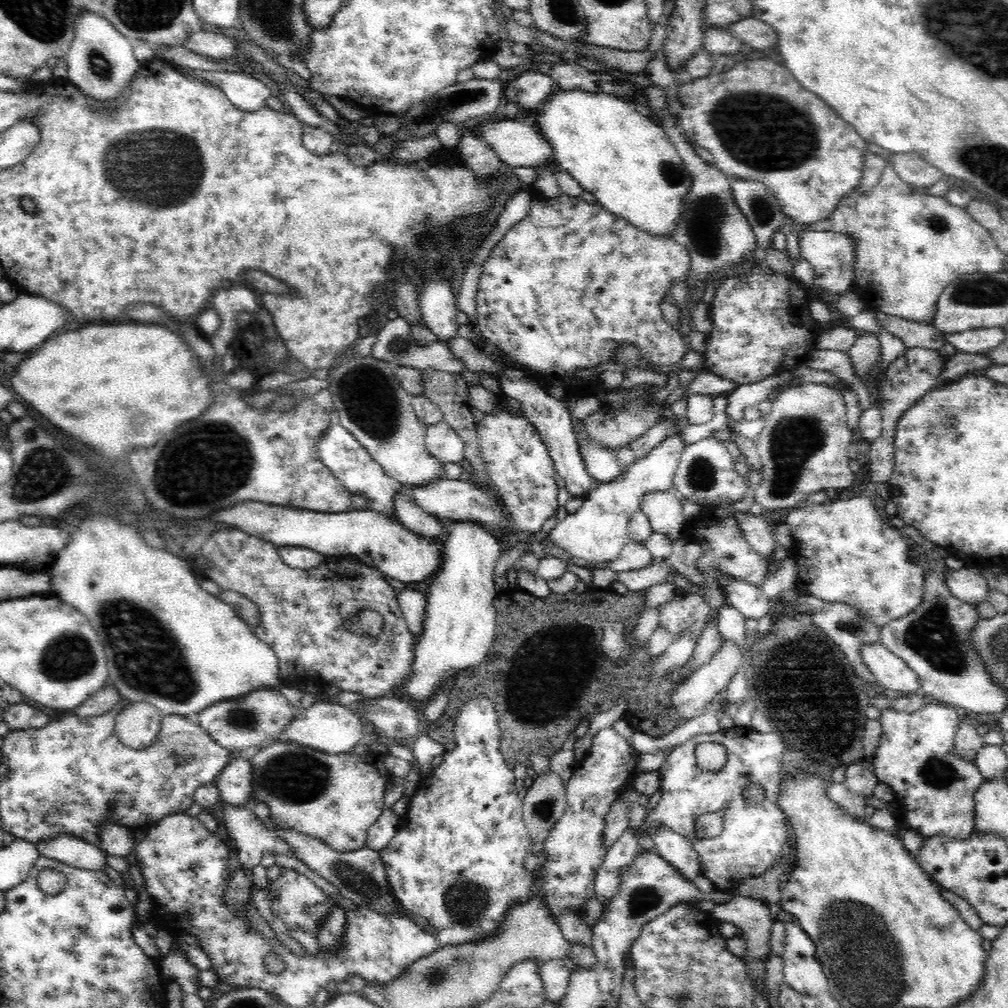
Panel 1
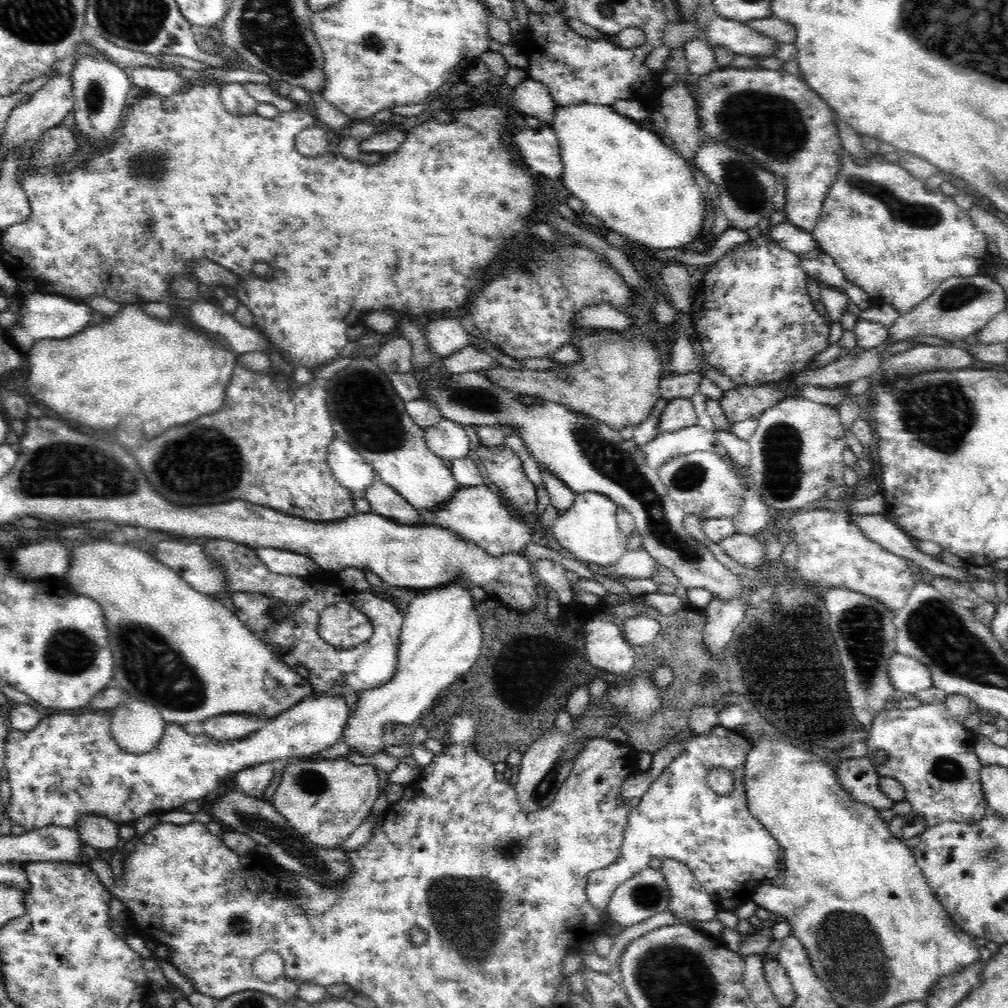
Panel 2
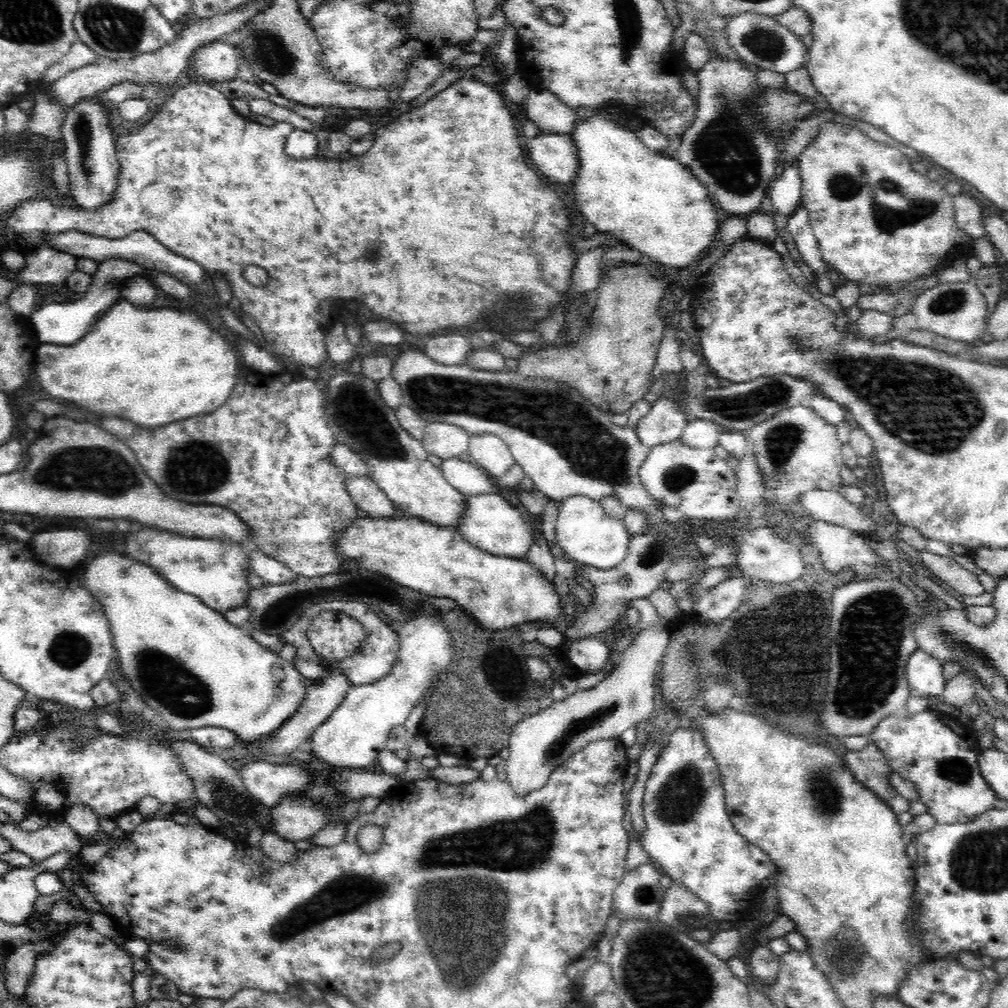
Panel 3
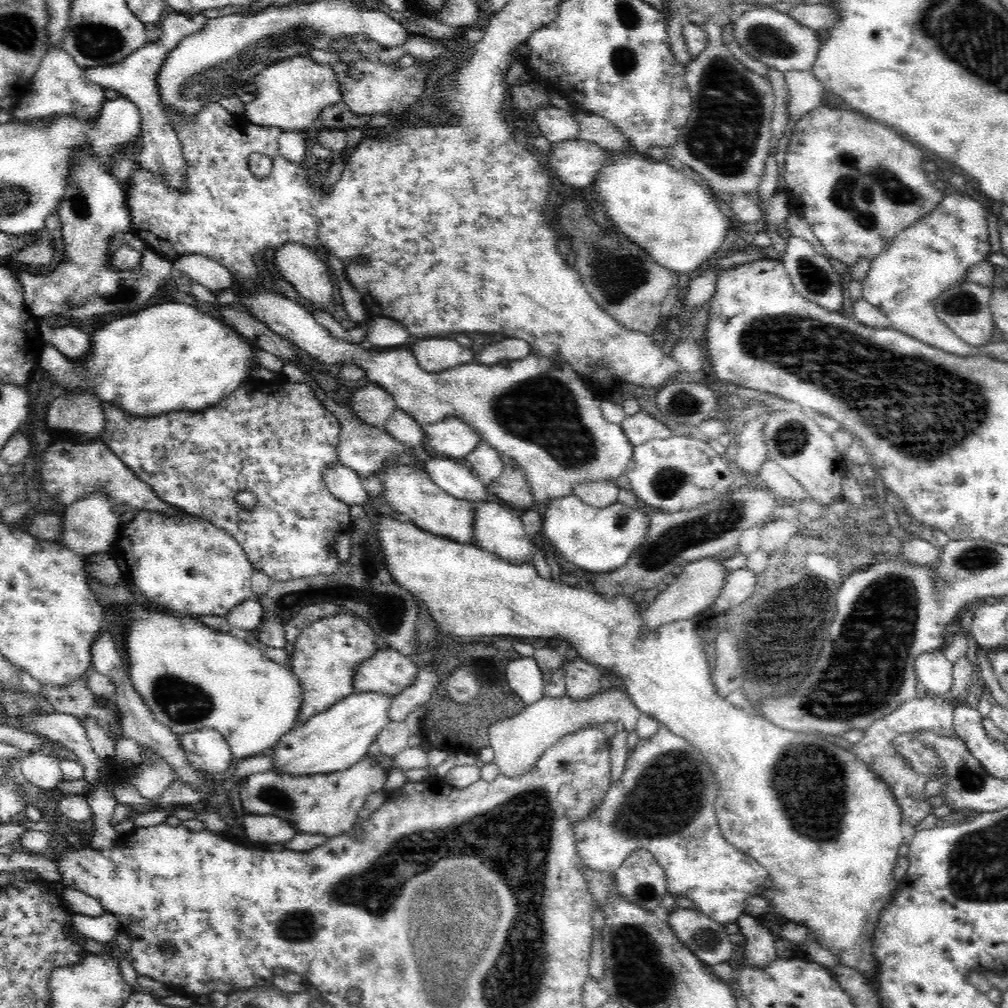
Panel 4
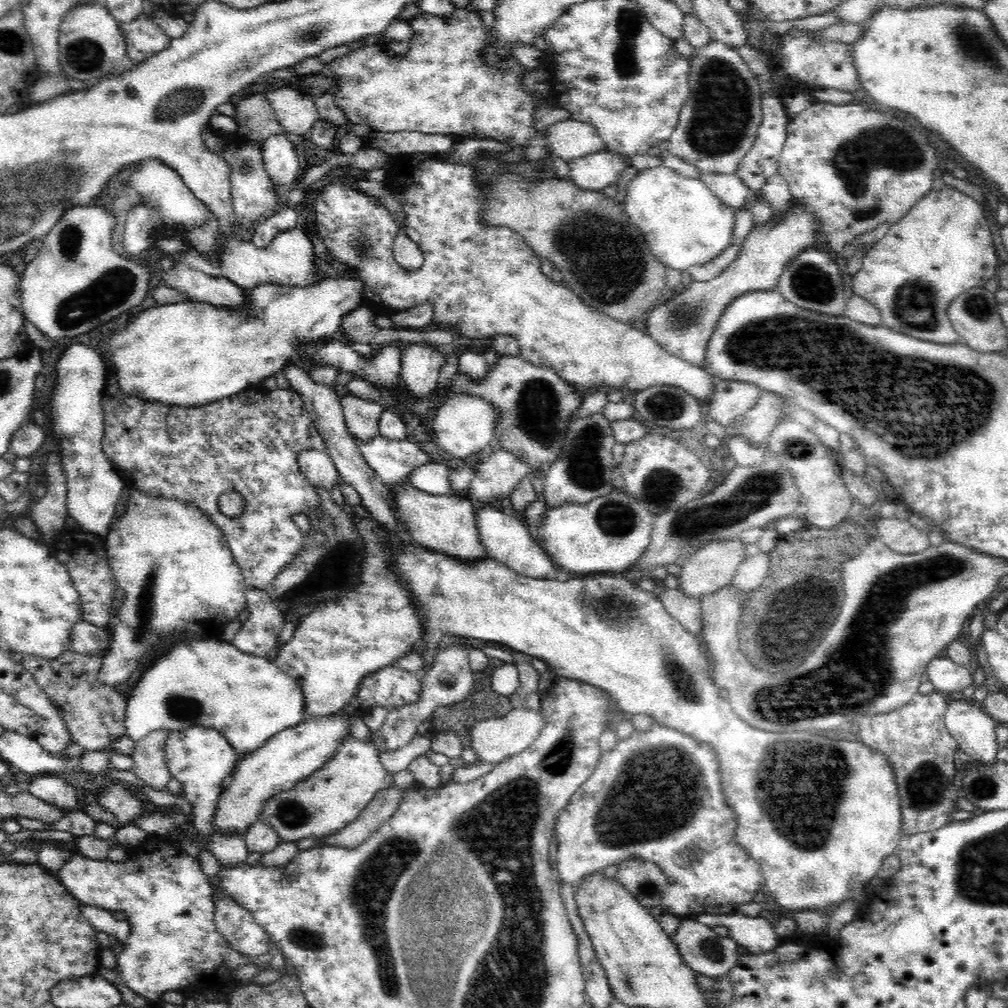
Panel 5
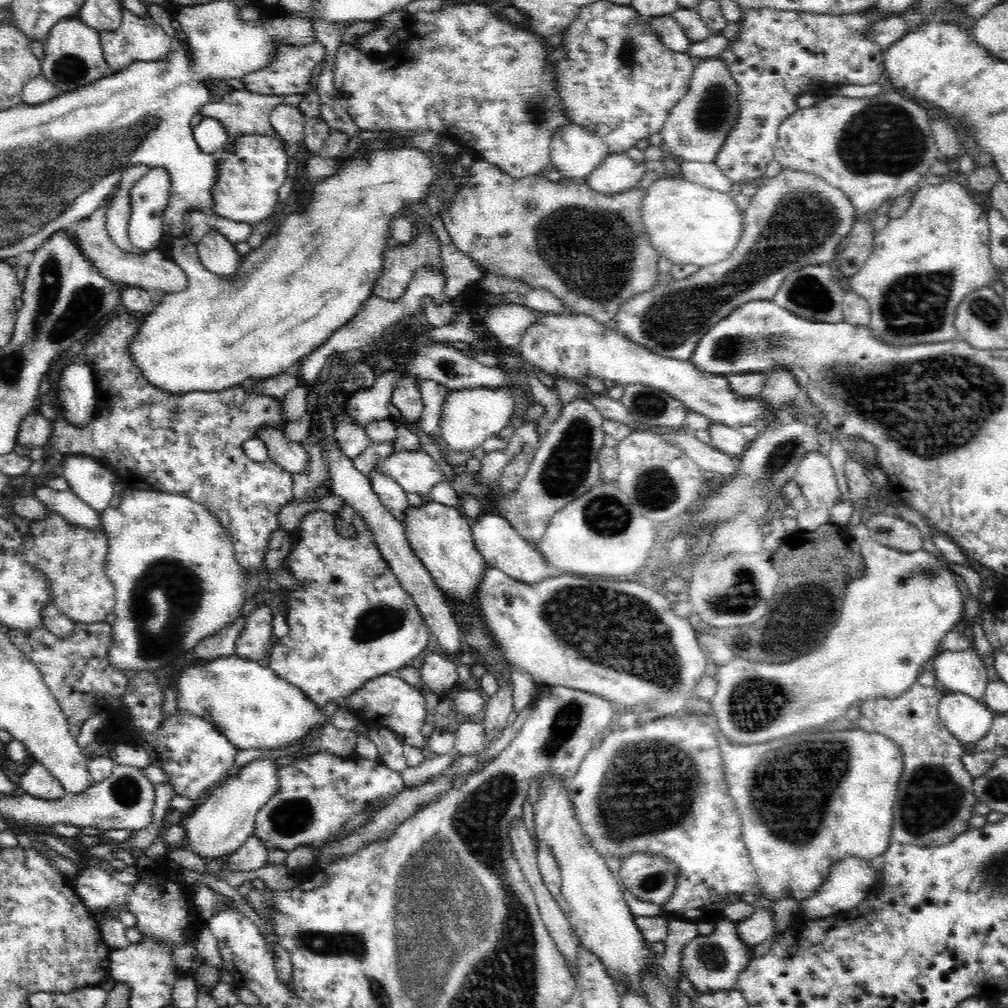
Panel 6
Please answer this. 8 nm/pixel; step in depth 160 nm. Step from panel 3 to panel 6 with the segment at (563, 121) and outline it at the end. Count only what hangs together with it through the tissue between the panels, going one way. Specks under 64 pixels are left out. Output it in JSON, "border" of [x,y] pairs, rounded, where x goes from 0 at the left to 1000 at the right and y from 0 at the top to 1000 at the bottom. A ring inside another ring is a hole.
{"border":[[[563,122],[555,125],[547,141],[547,165],[558,174],[558,177],[563,177],[570,183],[579,183],[583,179],[583,173],[587,173],[593,168],[595,161],[605,154],[605,149],[596,135],[588,133],[581,126],[571,122]]]}

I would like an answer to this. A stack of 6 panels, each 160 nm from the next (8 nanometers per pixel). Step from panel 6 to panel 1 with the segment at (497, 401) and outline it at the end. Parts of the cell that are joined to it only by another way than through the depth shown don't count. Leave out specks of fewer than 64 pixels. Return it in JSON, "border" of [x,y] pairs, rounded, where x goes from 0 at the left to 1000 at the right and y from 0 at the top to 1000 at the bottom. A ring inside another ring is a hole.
{"border":[[[440,418],[423,422],[422,441],[425,448],[440,461],[443,458],[456,459],[461,454],[459,437]]]}

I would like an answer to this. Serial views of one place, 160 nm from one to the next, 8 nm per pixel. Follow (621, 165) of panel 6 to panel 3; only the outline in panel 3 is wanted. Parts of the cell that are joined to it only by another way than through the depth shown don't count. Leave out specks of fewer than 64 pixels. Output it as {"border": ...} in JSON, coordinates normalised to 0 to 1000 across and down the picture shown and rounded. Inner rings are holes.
{"border":[[[537,130],[532,137],[524,138],[523,141],[523,158],[539,177],[569,183],[575,162],[571,142],[566,134],[542,133]]]}

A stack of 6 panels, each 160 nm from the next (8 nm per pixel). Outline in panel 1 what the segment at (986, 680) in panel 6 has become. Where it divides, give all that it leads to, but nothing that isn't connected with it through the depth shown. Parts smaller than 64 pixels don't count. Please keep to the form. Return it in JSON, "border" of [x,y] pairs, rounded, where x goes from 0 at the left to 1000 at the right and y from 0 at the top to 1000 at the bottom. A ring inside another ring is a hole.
{"border":[[[874,638],[853,641],[853,652],[867,674],[878,684],[899,688],[914,683],[911,670],[895,653],[886,649]]]}

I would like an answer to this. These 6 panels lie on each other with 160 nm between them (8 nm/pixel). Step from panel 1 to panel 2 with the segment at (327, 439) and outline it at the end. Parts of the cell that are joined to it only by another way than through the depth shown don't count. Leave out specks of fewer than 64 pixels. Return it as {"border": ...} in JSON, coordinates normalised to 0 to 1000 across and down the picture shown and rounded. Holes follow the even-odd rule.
{"border":[[[333,433],[325,443],[324,459],[337,482],[348,486],[352,493],[361,493],[363,484],[374,476],[369,461],[359,450]]]}

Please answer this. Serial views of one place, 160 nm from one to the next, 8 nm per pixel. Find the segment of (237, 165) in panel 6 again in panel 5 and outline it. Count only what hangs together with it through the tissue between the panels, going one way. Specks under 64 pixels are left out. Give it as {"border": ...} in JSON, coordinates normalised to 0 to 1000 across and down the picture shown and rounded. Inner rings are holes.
{"border":[[[284,134],[268,135],[261,142],[263,169],[272,182],[275,190],[286,190],[286,185],[299,177],[295,147]]]}

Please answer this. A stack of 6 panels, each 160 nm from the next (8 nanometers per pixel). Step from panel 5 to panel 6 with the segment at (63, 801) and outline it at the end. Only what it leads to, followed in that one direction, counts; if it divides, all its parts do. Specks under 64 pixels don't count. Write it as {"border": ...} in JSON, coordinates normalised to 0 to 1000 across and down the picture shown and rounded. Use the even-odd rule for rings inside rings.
{"border":[[[34,755],[20,771],[19,780],[25,787],[46,794],[59,793],[66,787],[50,764]]]}

